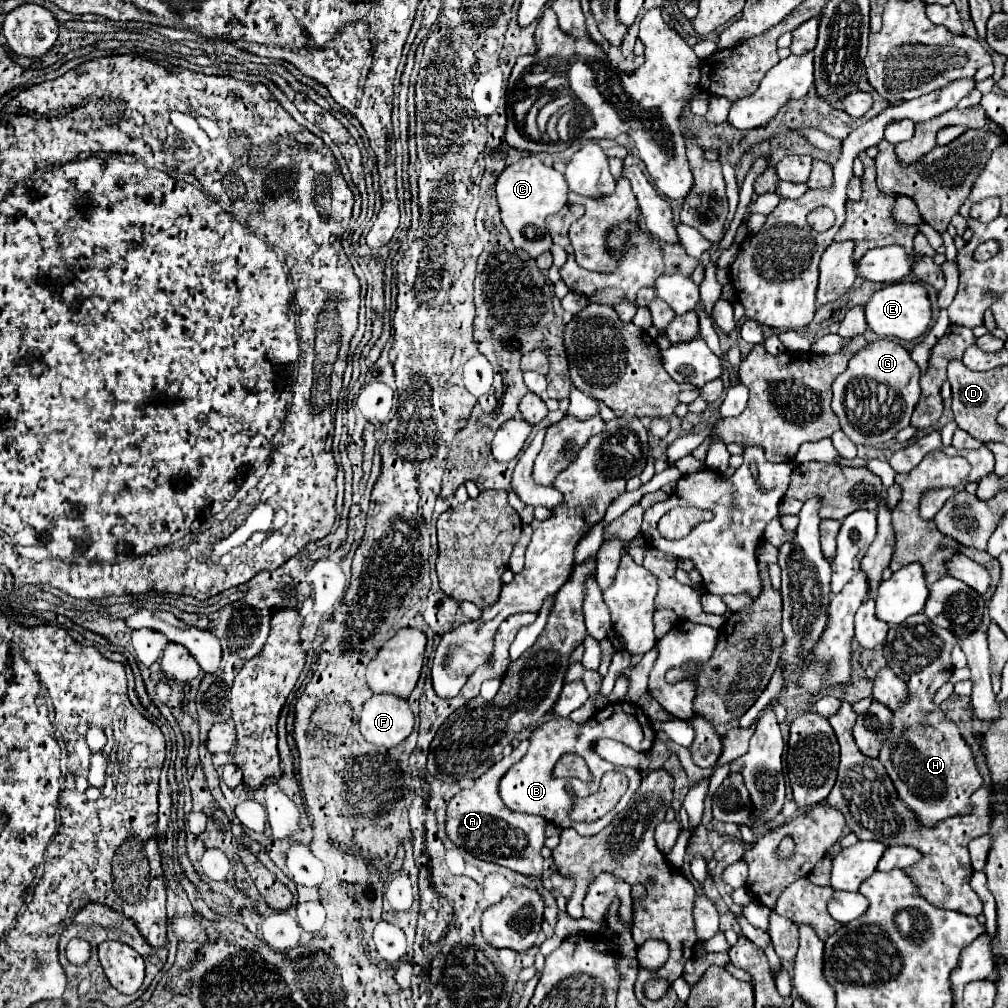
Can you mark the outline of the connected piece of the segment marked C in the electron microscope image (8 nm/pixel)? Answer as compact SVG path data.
M528 156L510 164L496 182L496 196L502 212L502 224L508 228L510 238L516 248L526 250L532 258L538 258L542 252L552 248L550 234L546 232L546 216L558 212L568 202L568 184L564 174L556 172L554 168L546 166L536 156Z

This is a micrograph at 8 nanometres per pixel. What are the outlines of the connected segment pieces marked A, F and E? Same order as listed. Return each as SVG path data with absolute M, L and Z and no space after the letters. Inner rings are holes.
M522 740L510 756L504 756L498 760L486 774L482 774L472 788L460 790L450 802L446 812L446 834L448 838L474 854L476 858L496 862L500 866L506 866L514 872L540 876L544 872L544 858L540 856L540 848L546 840L546 818L524 814L524 812L512 812L506 808L498 796L498 780L506 774L506 770L516 764L528 750L528 740Z
M390 694L372 696L360 716L362 736L376 746L394 748L402 744L414 726L414 714L406 700Z
M898 282L874 292L866 304L866 322L882 338L916 340L920 338L932 320L932 306L926 288L920 282Z

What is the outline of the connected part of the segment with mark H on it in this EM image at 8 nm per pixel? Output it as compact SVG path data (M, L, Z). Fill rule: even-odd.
M922 612L910 616L906 624L892 624L884 642L884 658L908 684L910 702L894 712L892 730L878 758L892 778L898 798L914 812L924 828L934 828L938 822L956 814L970 814L974 810L970 796L984 782L972 748L960 734L958 724L946 720L946 714L932 698L952 676L950 650L954 644L954 634L932 624Z

